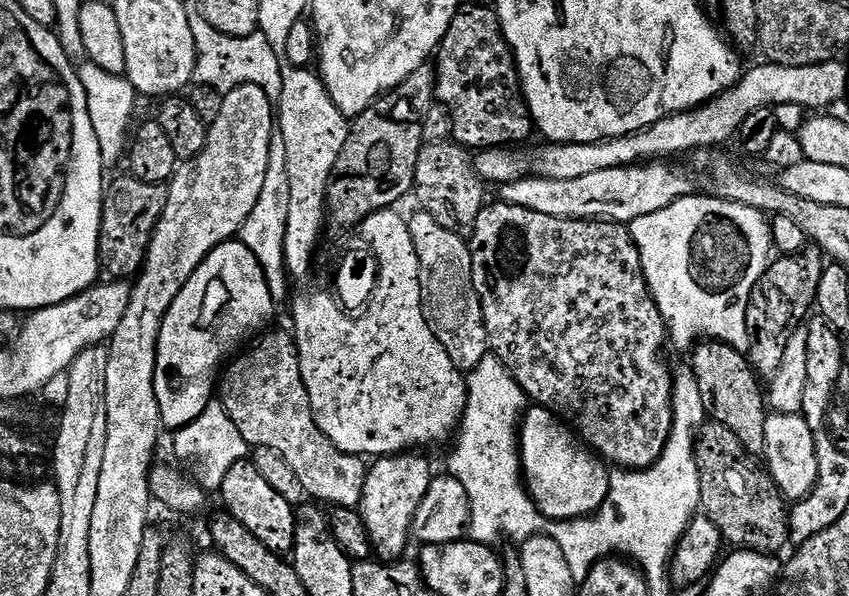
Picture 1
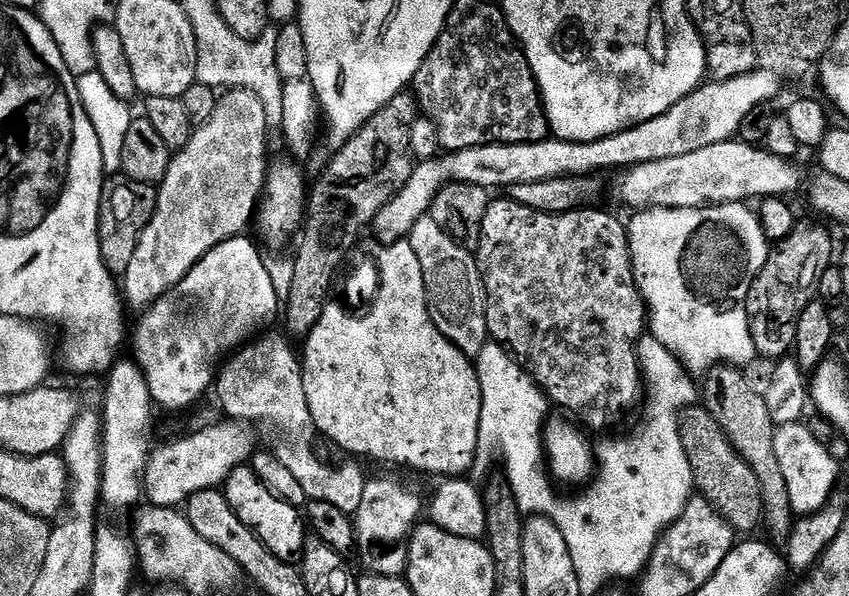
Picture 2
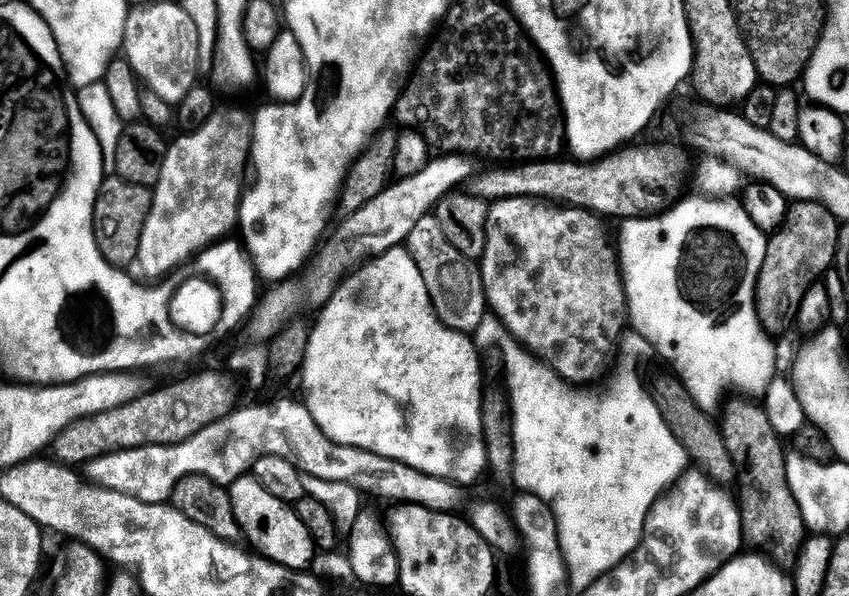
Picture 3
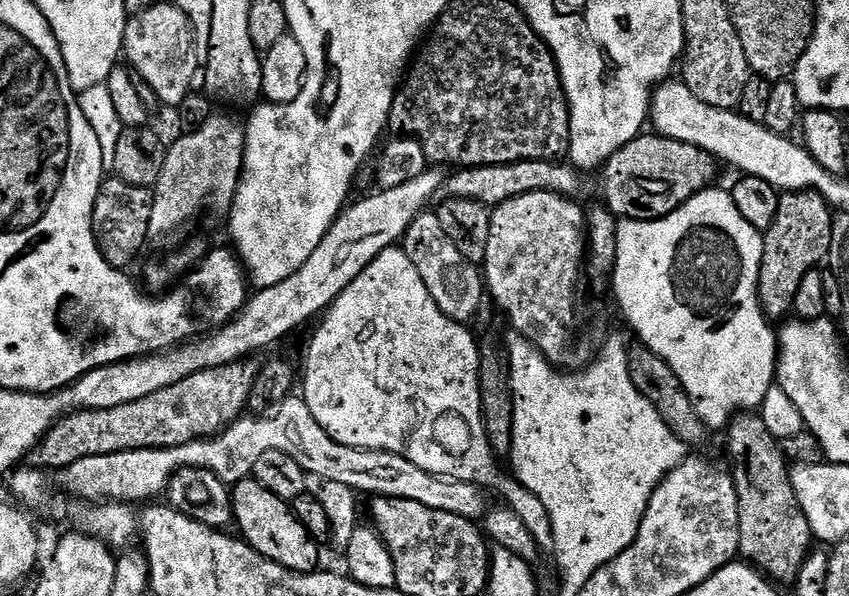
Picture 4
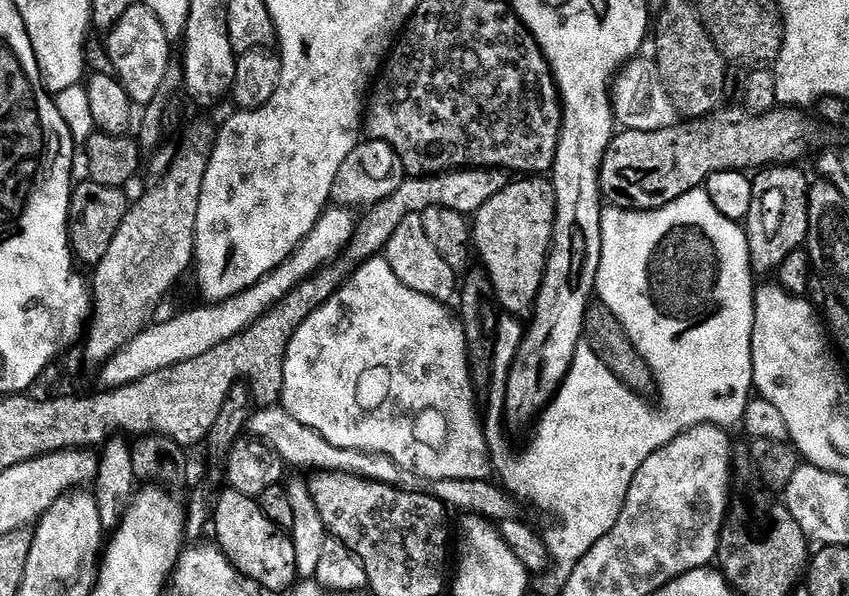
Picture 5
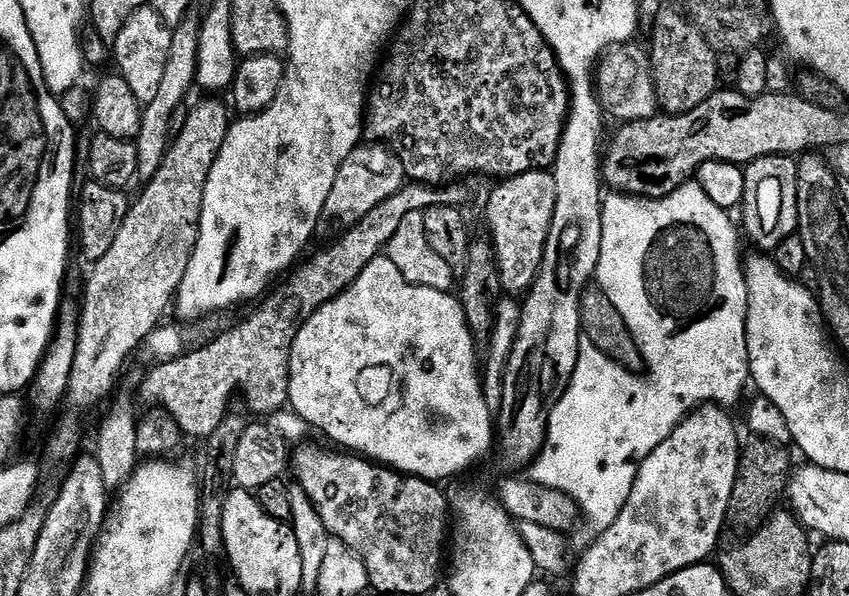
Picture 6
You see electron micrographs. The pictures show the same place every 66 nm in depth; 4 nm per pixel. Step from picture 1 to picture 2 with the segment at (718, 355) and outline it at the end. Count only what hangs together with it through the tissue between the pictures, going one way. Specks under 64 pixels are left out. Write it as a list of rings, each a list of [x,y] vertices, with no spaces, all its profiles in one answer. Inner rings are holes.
[[[721,364],[709,370],[703,377],[704,384],[702,380],[702,404],[717,420],[718,426],[722,426],[736,453],[754,470],[754,478],[758,478],[758,486],[764,495],[763,527],[768,527],[773,541],[784,542],[792,534],[794,513],[786,490],[786,478],[782,478],[782,466],[778,466],[778,454],[774,454],[778,425],[770,418],[763,391],[759,387],[756,389],[740,372],[743,371],[731,364]]]

